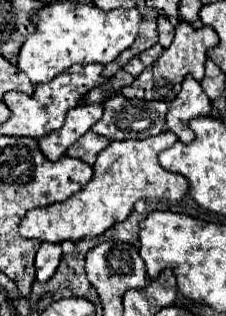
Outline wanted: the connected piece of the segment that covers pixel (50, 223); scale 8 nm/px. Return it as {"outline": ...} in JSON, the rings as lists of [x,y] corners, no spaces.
{"outline":[[[164,131],[156,137],[148,137],[148,139],[128,139],[128,141],[112,141],[106,149],[100,151],[96,163],[94,163],[94,175],[90,179],[90,183],[78,191],[74,197],[68,197],[62,203],[52,203],[44,209],[30,209],[24,219],[20,221],[20,235],[24,239],[38,239],[38,241],[48,241],[48,243],[62,243],[66,239],[70,241],[80,241],[84,237],[94,237],[104,233],[106,229],[110,229],[114,223],[124,221],[134,203],[138,199],[166,199],[170,201],[180,201],[186,191],[188,191],[188,179],[170,171],[164,171],[158,163],[158,153],[172,147],[176,143],[176,135],[172,131]]]}

